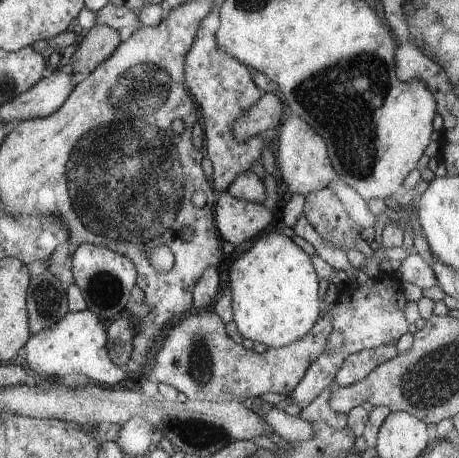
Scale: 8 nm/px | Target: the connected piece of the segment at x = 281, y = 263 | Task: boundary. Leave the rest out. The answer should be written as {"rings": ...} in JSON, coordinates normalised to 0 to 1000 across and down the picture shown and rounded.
{"rings":[[[573,509],[499,587],[508,697],[532,740],[586,760],[625,758],[658,742],[699,688],[695,609],[673,557],[630,517]]]}

